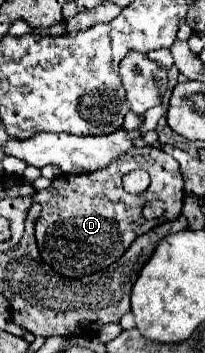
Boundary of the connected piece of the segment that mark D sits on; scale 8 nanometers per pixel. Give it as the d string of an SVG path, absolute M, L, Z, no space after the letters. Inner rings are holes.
M145 145L129 149L129 153L101 171L57 177L51 187L35 193L35 201L41 205L35 235L43 261L57 273L77 279L109 267L139 235L165 221L177 219L183 209L183 177L173 157L157 147ZM135 169L147 171L151 177L151 185L143 195L129 195L123 189L123 175ZM153 199L165 201L165 213L159 219L147 221L141 211L143 205Z

